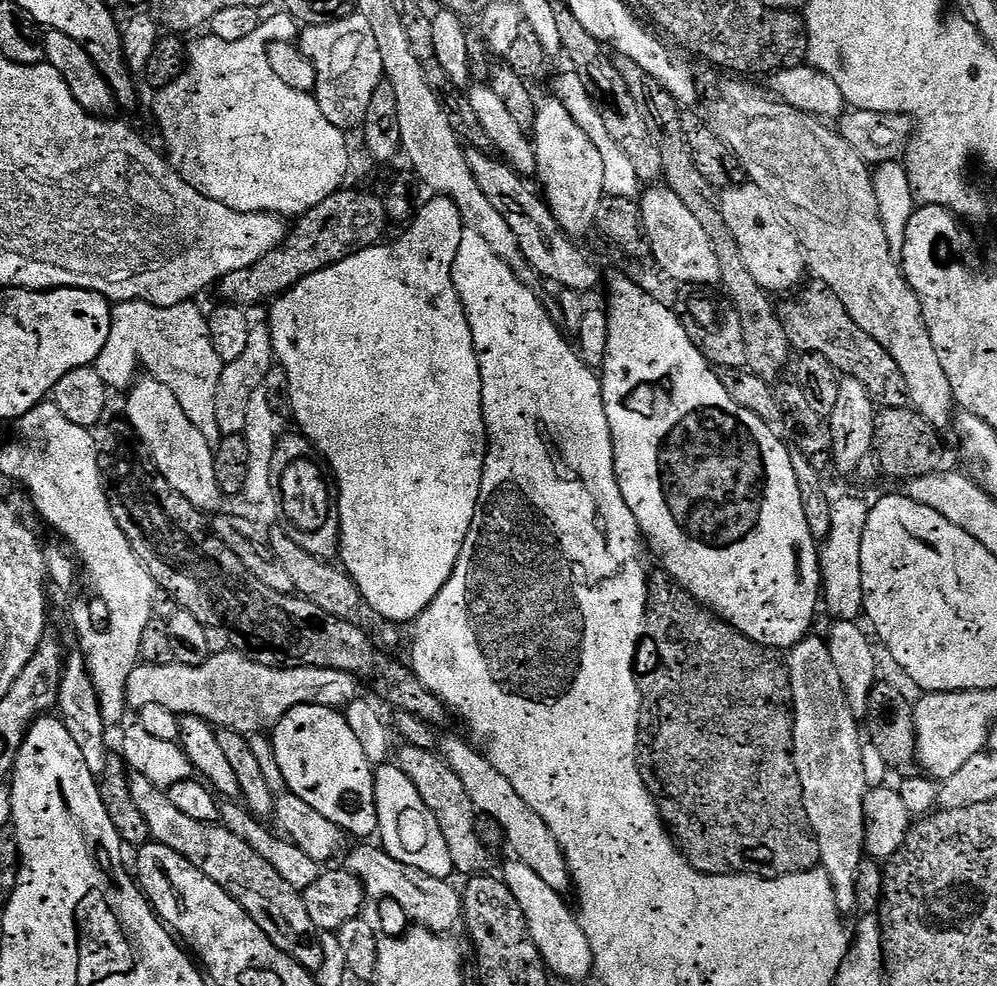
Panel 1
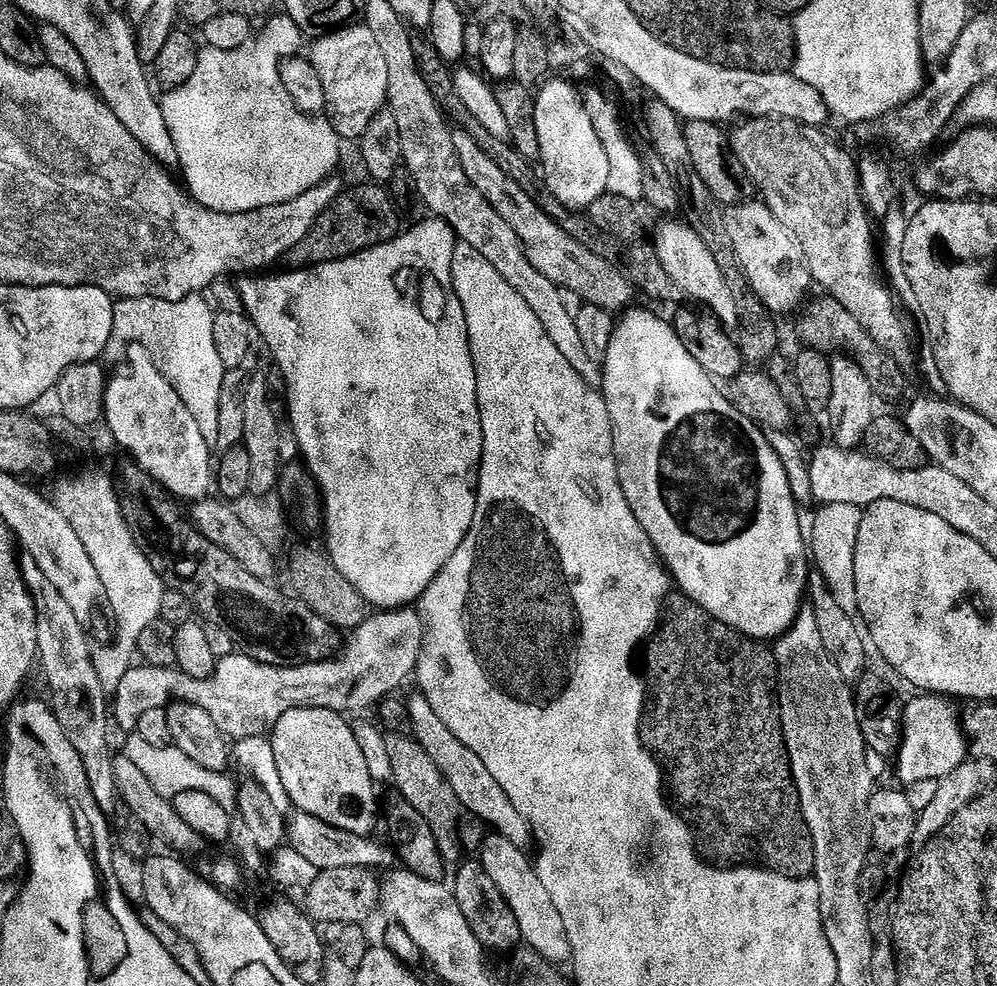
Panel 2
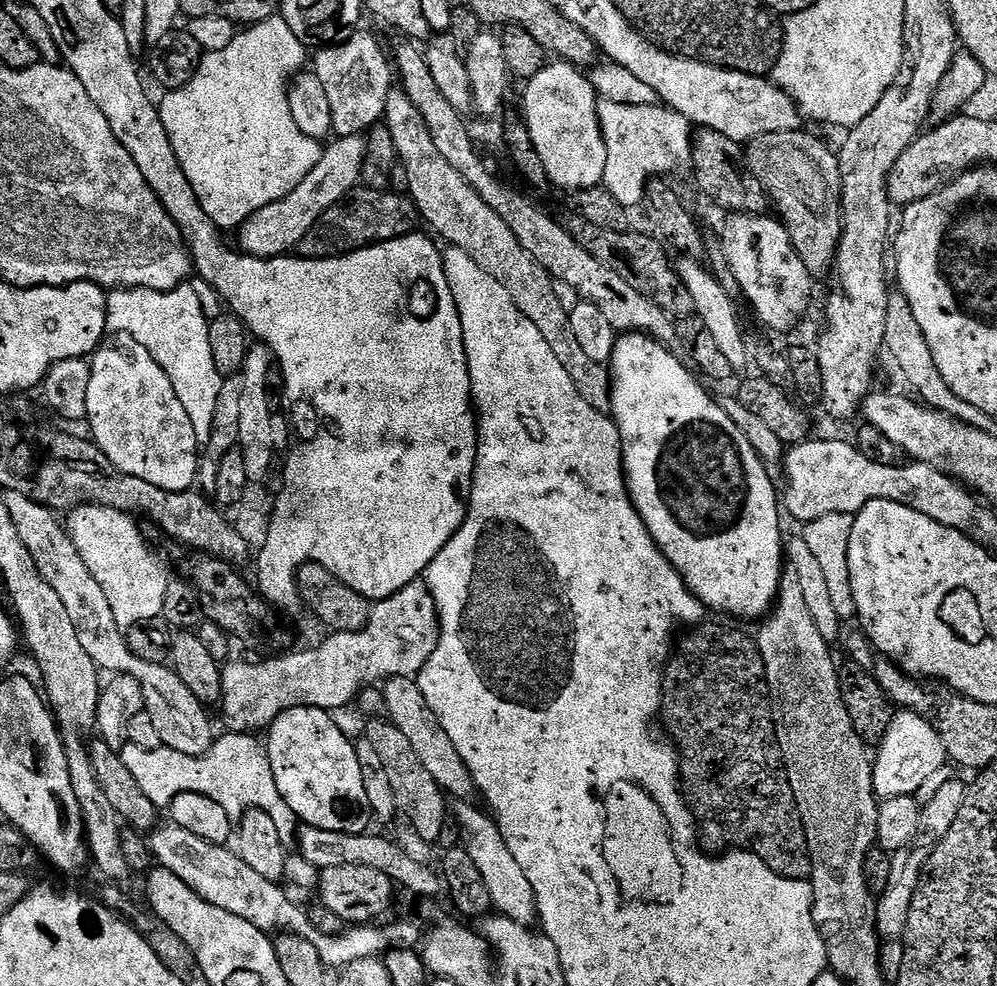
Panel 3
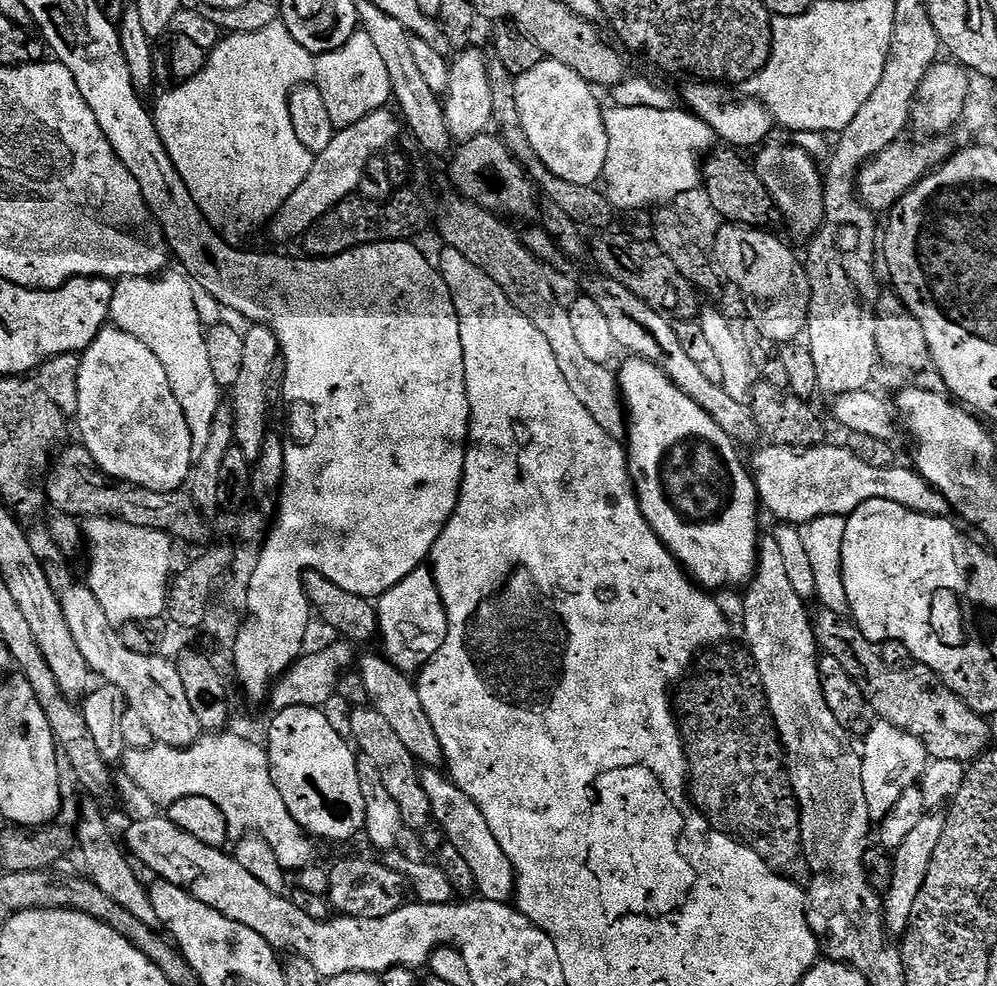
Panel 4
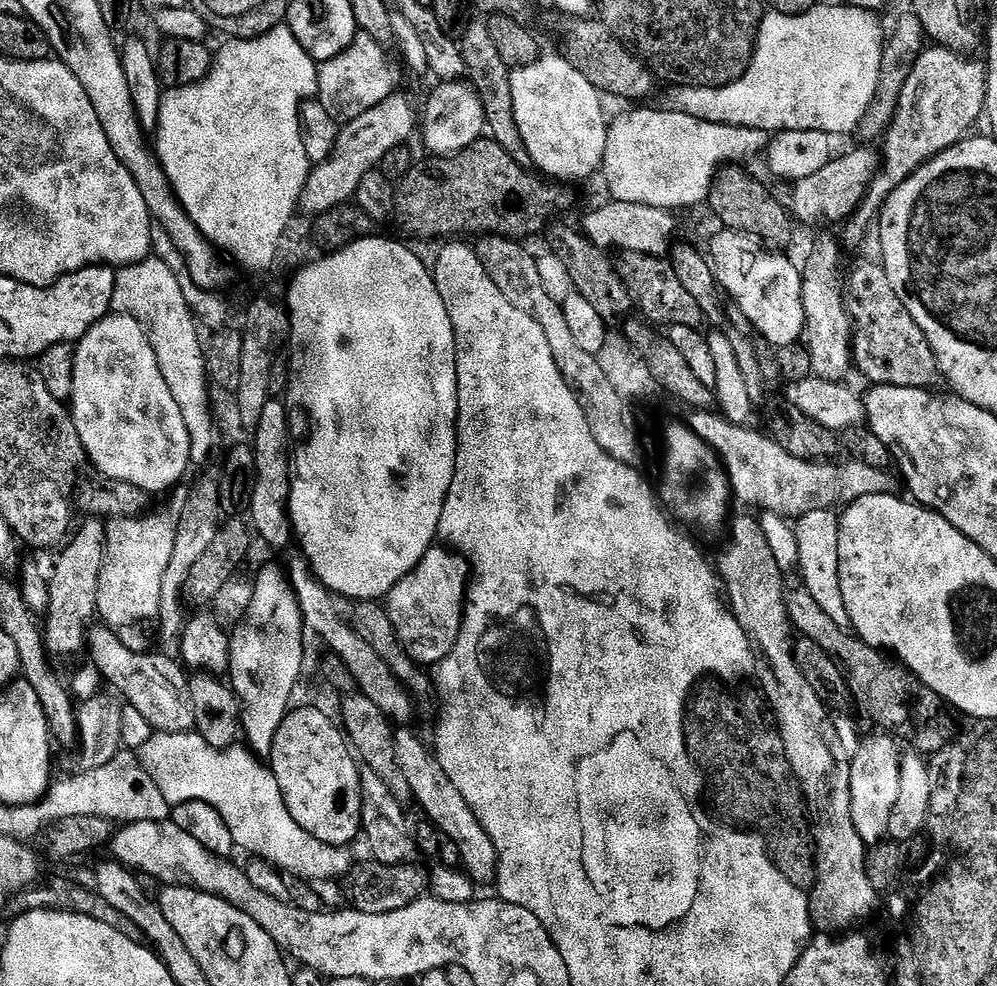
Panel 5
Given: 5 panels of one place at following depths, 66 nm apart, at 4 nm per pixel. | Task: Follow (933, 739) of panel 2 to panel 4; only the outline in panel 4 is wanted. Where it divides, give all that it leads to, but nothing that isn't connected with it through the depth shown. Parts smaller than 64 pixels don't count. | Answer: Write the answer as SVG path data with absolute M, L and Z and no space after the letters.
M885 722L873 725L862 740L862 786L866 790L866 806L870 806L873 821L884 820L903 792L917 787L929 759L923 742L914 738L914 734Z

